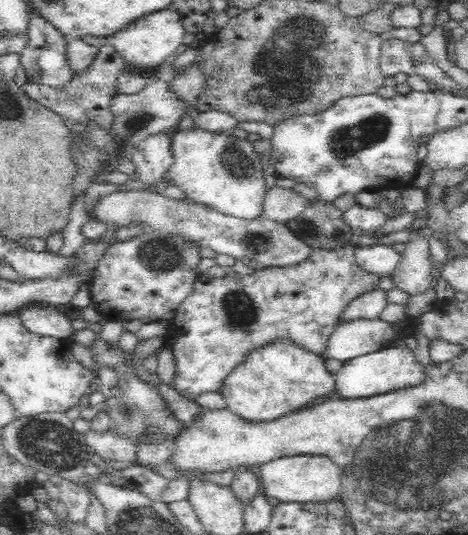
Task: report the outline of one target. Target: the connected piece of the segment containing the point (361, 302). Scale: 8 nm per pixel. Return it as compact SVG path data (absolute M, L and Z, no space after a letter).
M379 288L364 292L355 300L352 300L352 302L349 303L349 306L344 309L339 323L357 319L379 318L381 312L387 308L387 304L389 304L387 292L380 290Z

